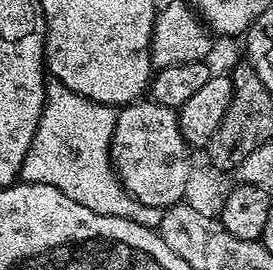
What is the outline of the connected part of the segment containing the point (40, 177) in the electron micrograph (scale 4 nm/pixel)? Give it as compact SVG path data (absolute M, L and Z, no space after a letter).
M59 84L53 85L47 91L44 103L44 114L40 118L40 124L36 129L36 135L32 141L32 151L28 153L21 170L24 182L41 182L47 186L58 188L70 200L82 204L82 208L90 208L90 212L98 212L102 216L118 216L131 222L137 222L143 226L159 227L164 219L165 211L158 206L147 206L137 200L126 189L112 160L112 137L116 128L115 105L107 102L95 102L75 94L70 88Z

